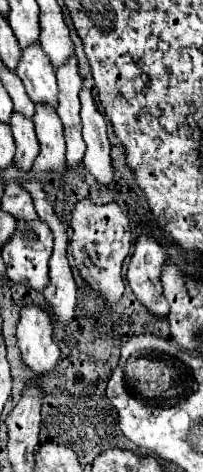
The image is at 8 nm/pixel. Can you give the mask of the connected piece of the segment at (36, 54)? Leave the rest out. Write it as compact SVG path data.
M40 45L22 49L22 57L20 57L16 73L22 79L28 95L34 103L46 103L54 109L58 107L56 75L54 75L54 69L52 69L48 57L42 53Z

